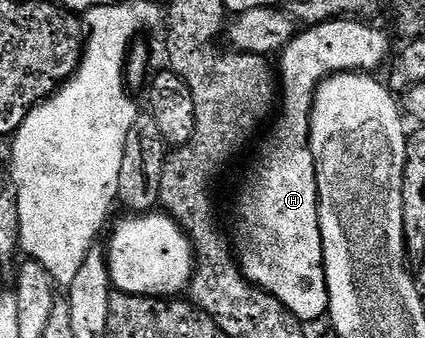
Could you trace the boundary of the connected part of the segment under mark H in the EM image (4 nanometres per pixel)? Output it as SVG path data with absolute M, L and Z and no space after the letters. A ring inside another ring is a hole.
M360 18L313 24L297 31L293 40L279 53L278 80L282 85L282 103L275 117L276 125L260 148L260 157L244 188L244 201L232 216L230 236L240 271L251 284L270 293L302 322L323 321L328 315L320 199L314 154L308 145L312 103L320 81L329 76L338 72L372 74L377 71L375 68L383 66L384 59L386 64L393 51L392 44L387 34L372 24L375 23Z

